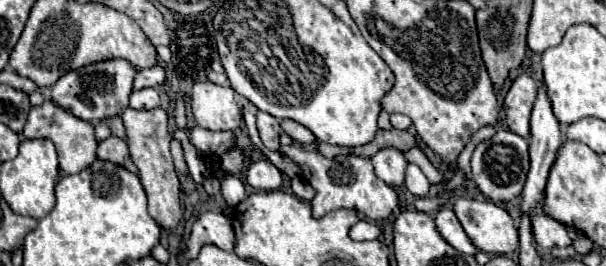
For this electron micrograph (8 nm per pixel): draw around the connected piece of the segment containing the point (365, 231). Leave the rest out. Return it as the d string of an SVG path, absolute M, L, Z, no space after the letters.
M360 219L352 229L350 229L350 237L354 241L364 241L364 239L376 239L380 235L380 229L376 227L376 223L364 221Z

